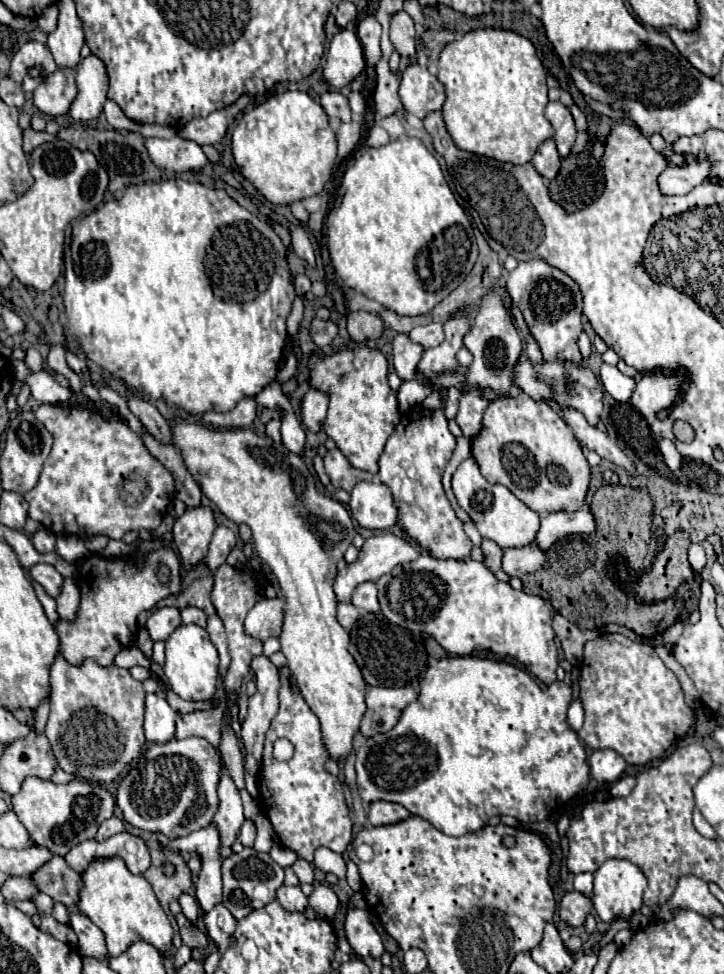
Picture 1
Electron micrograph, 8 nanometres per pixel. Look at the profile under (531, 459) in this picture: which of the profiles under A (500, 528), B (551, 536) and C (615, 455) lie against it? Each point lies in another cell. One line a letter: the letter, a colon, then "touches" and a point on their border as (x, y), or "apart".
A: touches (505, 487)
B: touches (563, 510)
C: touches (572, 433)

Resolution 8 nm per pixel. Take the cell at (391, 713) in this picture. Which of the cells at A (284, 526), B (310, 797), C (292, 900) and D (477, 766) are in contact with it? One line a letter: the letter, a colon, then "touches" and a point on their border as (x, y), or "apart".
A: touches (365, 707)
B: apart
C: apart
D: touches (399, 717)

